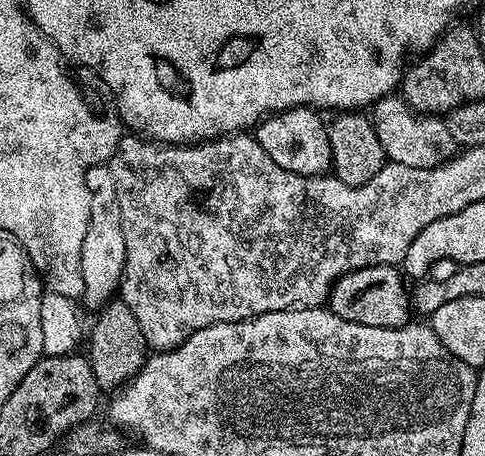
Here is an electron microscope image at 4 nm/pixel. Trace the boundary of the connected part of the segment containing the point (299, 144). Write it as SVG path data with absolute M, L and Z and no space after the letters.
M296 105L292 109L283 109L280 113L273 113L264 118L255 126L254 136L256 142L278 163L278 167L286 167L286 171L294 171L294 175L307 177L323 177L332 173L332 152L330 151L330 135L325 118L317 110L309 109L307 105Z

